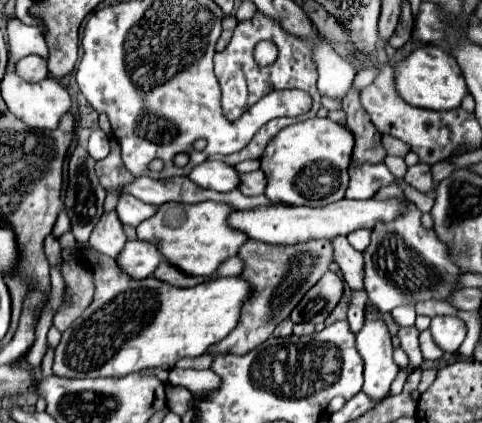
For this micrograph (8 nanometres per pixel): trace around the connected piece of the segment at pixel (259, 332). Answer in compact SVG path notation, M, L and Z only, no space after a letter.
M248 240L240 248L240 256L246 262L242 276L252 284L254 294L250 296L250 300L246 300L238 326L220 344L212 346L208 350L210 354L218 352L246 354L258 344L262 344L274 332L278 322L290 316L290 312L302 300L302 296L330 268L330 264L334 262L334 246L330 240L308 240L306 244L294 244L294 246L258 244L258 240Z

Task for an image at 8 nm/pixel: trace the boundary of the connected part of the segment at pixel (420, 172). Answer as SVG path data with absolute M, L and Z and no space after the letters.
M416 164L412 168L408 168L404 180L414 186L420 192L432 192L434 190L434 182L432 182L432 174L430 174L430 166L426 164Z

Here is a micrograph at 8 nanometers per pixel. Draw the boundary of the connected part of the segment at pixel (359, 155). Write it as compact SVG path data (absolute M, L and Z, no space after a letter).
M348 92L344 98L346 126L356 138L356 148L352 154L352 164L380 164L386 158L386 150L382 146L382 136L370 122L366 110L360 106L358 92Z

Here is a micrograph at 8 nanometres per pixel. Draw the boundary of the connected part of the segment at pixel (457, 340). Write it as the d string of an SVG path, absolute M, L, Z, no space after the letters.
M434 316L430 332L444 354L454 354L466 338L466 324L458 316Z

